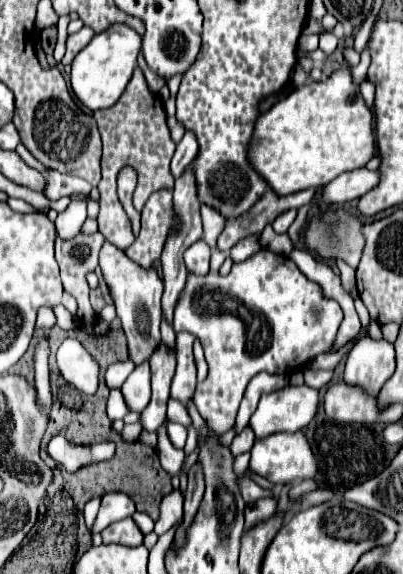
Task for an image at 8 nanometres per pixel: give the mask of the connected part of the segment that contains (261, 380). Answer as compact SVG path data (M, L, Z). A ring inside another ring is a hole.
M259 374L251 380L251 384L247 386L247 392L243 396L243 402L241 402L241 408L239 408L239 414L237 414L237 432L241 432L247 424L249 424L249 418L251 414L255 412L259 400L263 394L267 392L275 392L275 390L281 390L283 386L287 386L287 376L279 374L279 376L271 376L271 374Z

